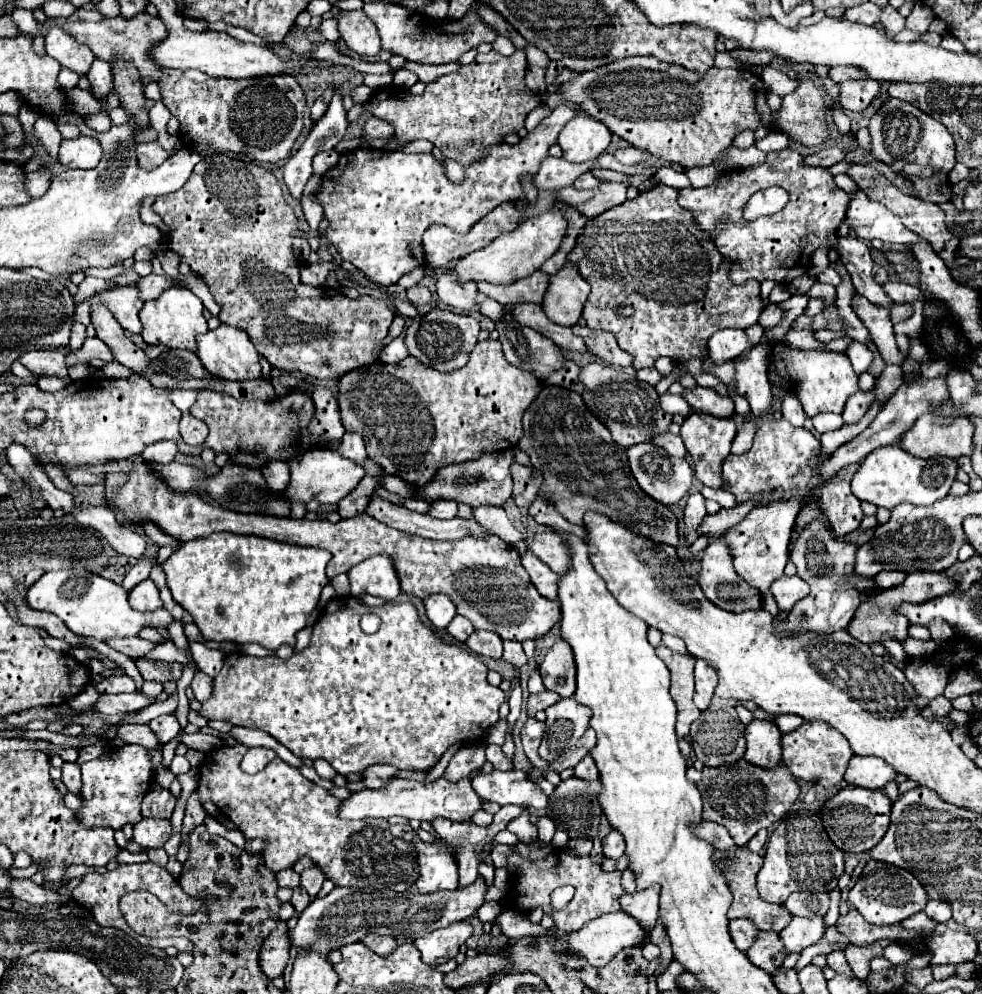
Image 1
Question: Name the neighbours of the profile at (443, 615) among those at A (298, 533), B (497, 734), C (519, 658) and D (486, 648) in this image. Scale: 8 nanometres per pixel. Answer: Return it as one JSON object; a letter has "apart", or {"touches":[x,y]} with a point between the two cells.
{"A":{"touches":[447,596]},"B":"apart","C":"apart","D":"apart"}

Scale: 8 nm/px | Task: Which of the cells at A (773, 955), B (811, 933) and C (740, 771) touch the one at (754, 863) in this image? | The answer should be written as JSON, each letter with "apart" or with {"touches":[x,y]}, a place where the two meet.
{"A":{"touches":[770,930]},"B":{"touches":[785,926]},"C":{"touches":[727,831]}}

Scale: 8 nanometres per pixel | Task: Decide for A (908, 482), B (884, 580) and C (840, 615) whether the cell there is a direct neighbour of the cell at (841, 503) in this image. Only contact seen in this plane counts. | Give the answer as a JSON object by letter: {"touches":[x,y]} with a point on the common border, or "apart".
{"A":{"touches":[850,485]},"B":"apart","C":{"touches":[833,532]}}

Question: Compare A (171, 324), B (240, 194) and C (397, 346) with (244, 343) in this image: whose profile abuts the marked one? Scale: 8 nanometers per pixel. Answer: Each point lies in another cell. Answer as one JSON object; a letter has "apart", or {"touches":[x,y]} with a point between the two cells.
{"A":{"touches":[196,339]},"B":{"touches":[245,332]},"C":"apart"}

